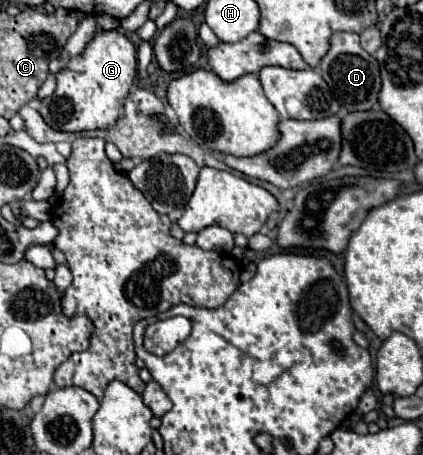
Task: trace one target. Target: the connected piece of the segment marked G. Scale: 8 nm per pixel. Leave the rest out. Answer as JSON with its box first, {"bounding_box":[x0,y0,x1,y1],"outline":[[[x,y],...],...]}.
{"bounding_box":[41,30,137,132],"outline":[[[97,30],[89,40],[85,50],[71,58],[67,68],[57,74],[57,90],[51,98],[41,100],[41,116],[55,130],[81,132],[81,130],[97,130],[111,128],[123,106],[129,88],[133,86],[137,74],[137,48],[133,42],[121,32],[115,30]]]}

